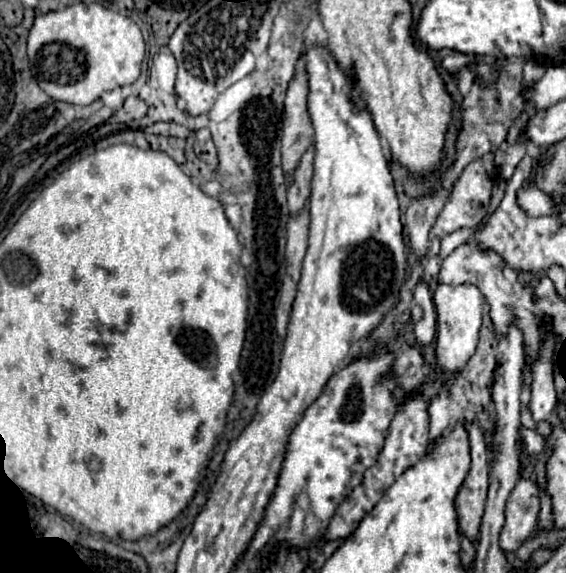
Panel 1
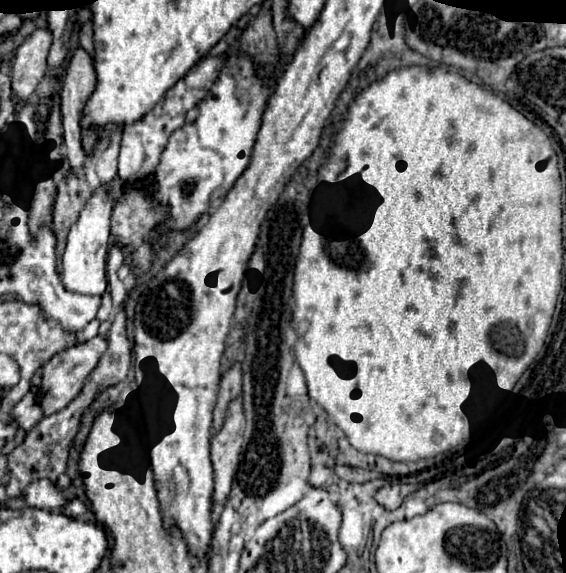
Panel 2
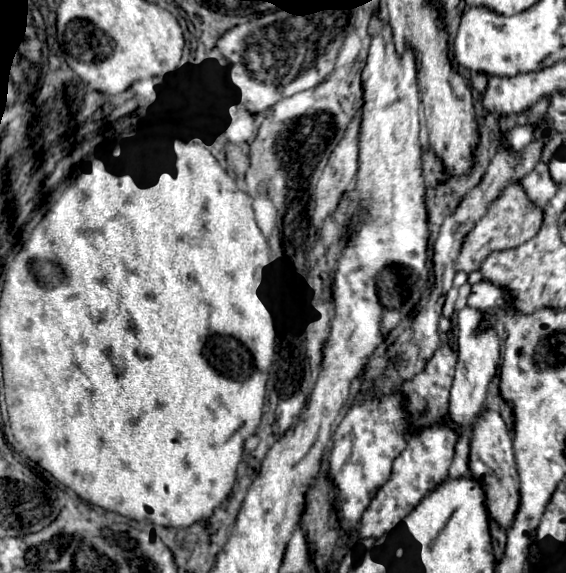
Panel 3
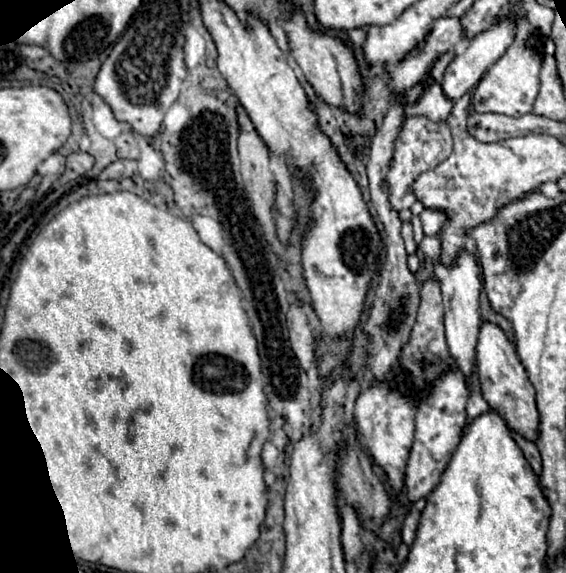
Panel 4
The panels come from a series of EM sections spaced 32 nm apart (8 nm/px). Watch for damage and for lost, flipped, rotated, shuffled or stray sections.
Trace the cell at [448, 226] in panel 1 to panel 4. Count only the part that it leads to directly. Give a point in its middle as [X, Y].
[422, 145]

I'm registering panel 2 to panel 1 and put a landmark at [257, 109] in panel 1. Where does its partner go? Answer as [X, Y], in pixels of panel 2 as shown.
[259, 484]

